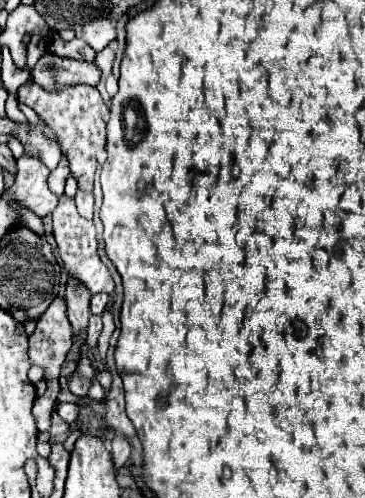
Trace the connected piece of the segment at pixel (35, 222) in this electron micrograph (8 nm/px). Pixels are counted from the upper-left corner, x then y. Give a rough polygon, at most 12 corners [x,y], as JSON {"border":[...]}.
{"border":[[24,211],[24,225],[34,233],[44,235],[42,219]]}

